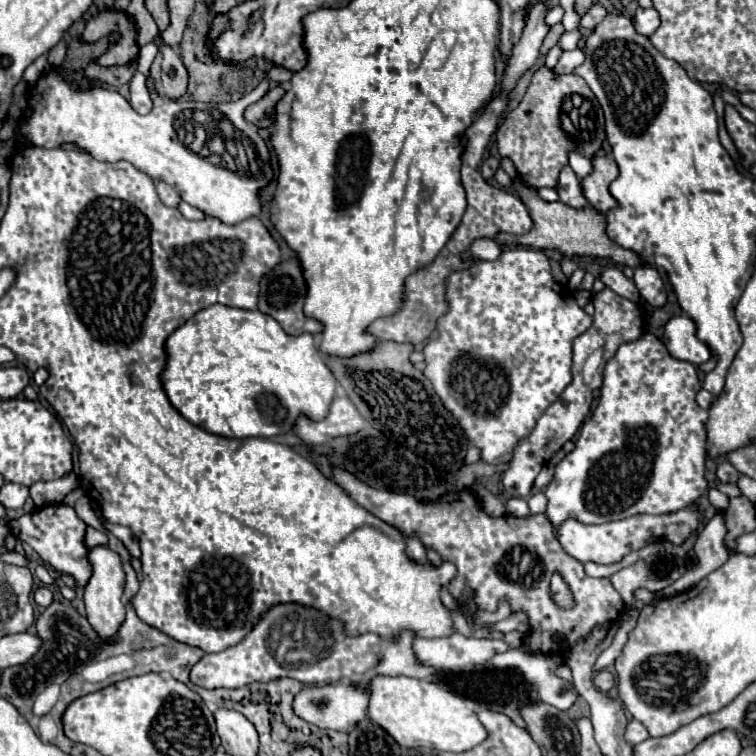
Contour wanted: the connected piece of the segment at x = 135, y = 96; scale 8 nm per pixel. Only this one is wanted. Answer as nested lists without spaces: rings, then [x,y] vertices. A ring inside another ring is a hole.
[[[136,71],[132,81],[130,81],[130,105],[140,115],[144,115],[144,113],[148,113],[152,109],[152,99],[148,95],[148,89],[146,89],[146,83],[144,83],[144,75],[140,71]]]

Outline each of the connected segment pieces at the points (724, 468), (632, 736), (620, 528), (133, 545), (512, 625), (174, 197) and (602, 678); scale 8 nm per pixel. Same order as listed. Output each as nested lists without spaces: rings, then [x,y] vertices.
[[[720,461],[718,463],[718,469],[716,469],[716,475],[722,483],[738,483],[740,479],[740,473],[728,463],[728,461]]]
[[[632,719],[632,721],[628,723],[628,727],[626,727],[626,741],[628,741],[628,743],[636,745],[636,743],[646,741],[648,737],[650,737],[650,735],[648,735],[648,729],[646,729],[640,721]]]
[[[690,505],[690,507],[684,507],[676,513],[634,515],[634,517],[628,517],[628,519],[604,523],[604,525],[582,525],[580,521],[568,519],[558,529],[556,539],[562,543],[562,547],[568,555],[572,555],[574,559],[578,559],[582,563],[594,561],[594,563],[610,565],[610,563],[622,561],[624,555],[628,555],[630,551],[642,549],[642,547],[646,547],[650,543],[658,543],[662,539],[670,541],[672,545],[682,545],[700,527],[700,523],[702,523],[702,519],[700,519],[698,505]]]
[[[104,517],[101,518],[102,524],[104,524],[105,528],[110,531],[110,533],[114,533],[126,547],[128,547],[128,551],[130,551],[130,555],[134,555],[134,558],[140,558],[141,551],[139,547],[139,542],[134,535],[132,535],[132,531],[128,529],[128,527],[122,527],[122,525],[112,524],[108,522]]]
[[[514,611],[508,619],[504,621],[498,621],[496,631],[502,631],[502,633],[508,633],[508,631],[520,631],[524,635],[530,633],[530,623],[528,623],[528,615],[524,611]]]
[[[158,181],[158,183],[156,183],[156,191],[158,191],[158,197],[160,197],[160,201],[162,201],[164,205],[168,205],[168,207],[178,207],[180,195],[178,195],[168,183]]]
[[[606,669],[598,671],[598,673],[594,675],[594,687],[596,687],[598,691],[602,691],[602,693],[608,693],[608,691],[614,687],[614,675],[612,675],[610,671],[606,671]]]

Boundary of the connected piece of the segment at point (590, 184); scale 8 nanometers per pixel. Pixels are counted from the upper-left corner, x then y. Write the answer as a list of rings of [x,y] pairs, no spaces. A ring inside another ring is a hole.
[[[596,155],[592,163],[594,163],[594,171],[586,179],[582,179],[584,195],[590,201],[590,205],[594,205],[602,213],[608,213],[612,211],[612,207],[616,207],[616,199],[612,199],[608,187],[616,179],[618,167],[614,159],[604,155]]]

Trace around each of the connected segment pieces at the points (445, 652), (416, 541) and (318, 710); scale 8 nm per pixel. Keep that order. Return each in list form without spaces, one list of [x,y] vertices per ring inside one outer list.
[[[452,633],[442,639],[414,639],[414,653],[422,665],[434,665],[448,671],[464,671],[468,665],[482,665],[496,653],[506,653],[512,647],[502,639],[476,639]]]
[[[412,535],[408,541],[406,541],[406,553],[410,559],[414,561],[426,561],[426,549],[424,545],[420,543],[420,537],[418,535]]]
[[[356,681],[350,683],[338,683],[338,685],[326,685],[326,687],[310,687],[304,689],[296,695],[294,699],[294,711],[308,723],[314,723],[316,727],[322,729],[332,729],[332,731],[342,731],[348,733],[350,727],[366,719],[368,709],[368,691],[358,689]]]

